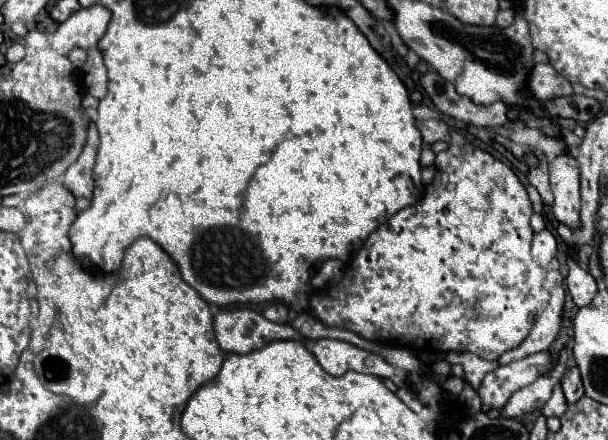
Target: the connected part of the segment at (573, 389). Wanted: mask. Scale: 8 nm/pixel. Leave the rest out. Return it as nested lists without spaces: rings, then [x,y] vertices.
[[[571,366],[567,370],[567,374],[561,380],[561,386],[563,386],[565,398],[567,398],[569,404],[577,402],[583,396],[583,384],[581,384],[581,376],[579,376],[579,368],[577,366]]]

